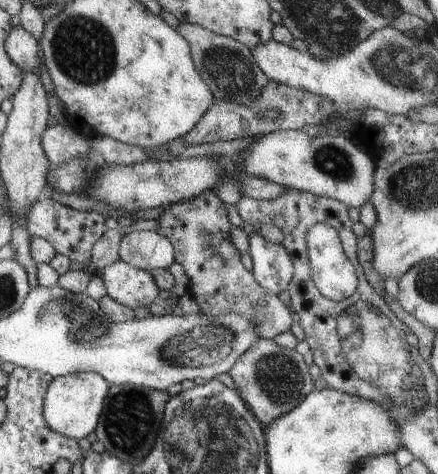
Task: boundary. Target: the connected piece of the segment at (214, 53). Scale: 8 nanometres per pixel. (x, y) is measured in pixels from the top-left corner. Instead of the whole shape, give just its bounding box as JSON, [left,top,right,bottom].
[176,23,269,106]

